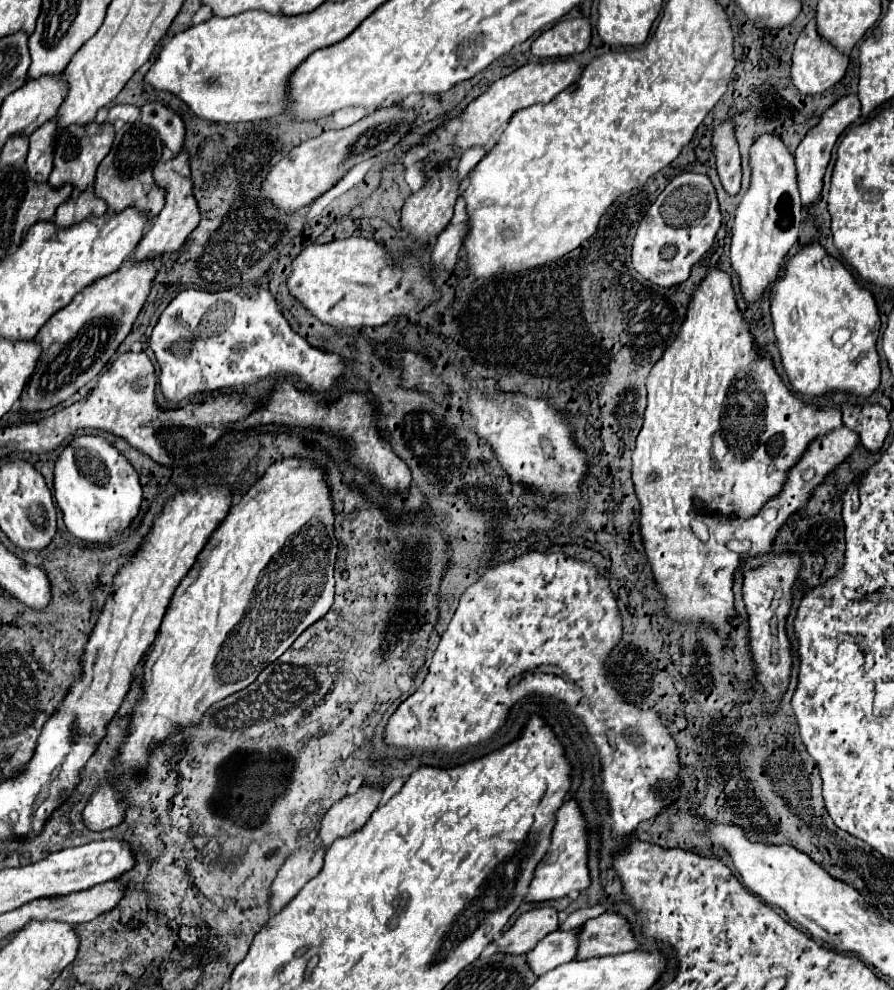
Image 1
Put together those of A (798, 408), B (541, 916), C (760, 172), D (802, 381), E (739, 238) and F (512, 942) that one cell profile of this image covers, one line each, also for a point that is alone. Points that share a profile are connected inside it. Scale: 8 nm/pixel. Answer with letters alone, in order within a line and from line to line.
A
B F
C E
D

